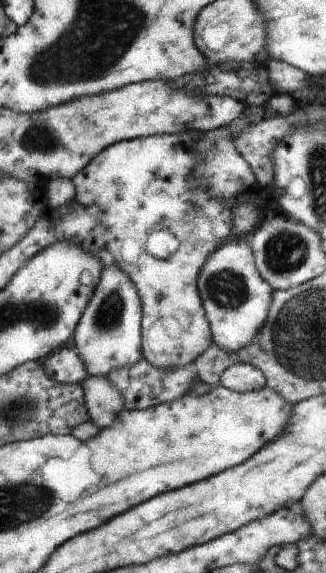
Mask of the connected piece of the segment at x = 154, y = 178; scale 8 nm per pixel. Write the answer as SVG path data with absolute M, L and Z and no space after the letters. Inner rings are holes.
M202 133L161 134L134 140L123 140L100 151L80 174L72 177L75 200L84 205L93 217L106 225L105 249L114 257L139 294L142 303L142 355L158 369L176 369L193 366L195 360L213 343L210 325L205 317L202 301L197 289L198 275L206 257L211 255L221 243L212 233L210 219L196 207L200 183L192 179L192 167L196 165L196 145L203 139ZM190 229L194 229L194 243L188 239ZM168 231L178 241L180 247L166 259L158 259L146 253L144 245L150 233Z

